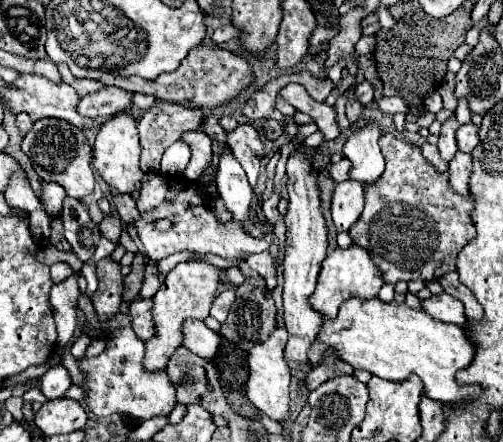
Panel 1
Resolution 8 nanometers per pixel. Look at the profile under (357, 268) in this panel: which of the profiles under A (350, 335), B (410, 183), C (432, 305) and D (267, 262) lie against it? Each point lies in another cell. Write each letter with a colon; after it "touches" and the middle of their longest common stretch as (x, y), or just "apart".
A: touches (348, 299)
B: touches (372, 260)
C: apart
D: apart

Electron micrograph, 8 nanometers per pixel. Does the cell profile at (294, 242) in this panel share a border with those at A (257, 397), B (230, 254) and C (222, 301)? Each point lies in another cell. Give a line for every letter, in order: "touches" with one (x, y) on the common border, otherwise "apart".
A: touches (284, 349)
B: apart
C: apart

